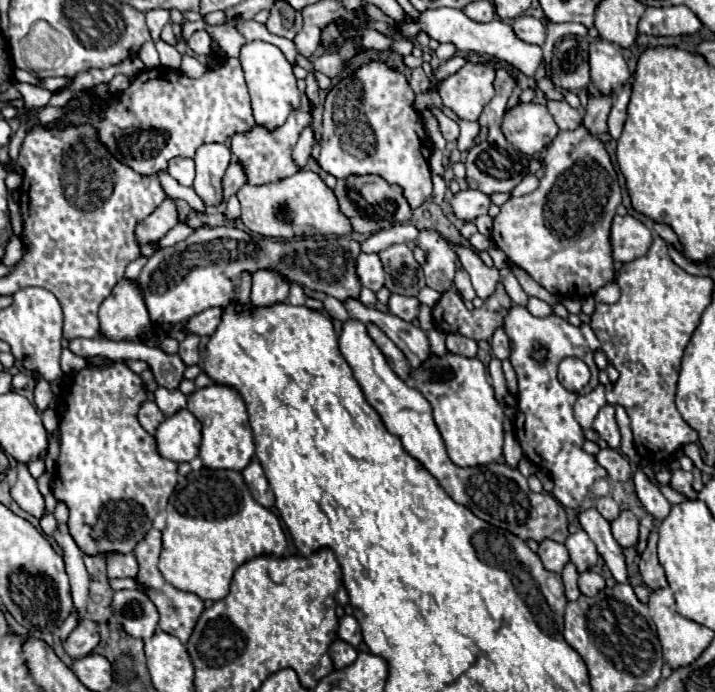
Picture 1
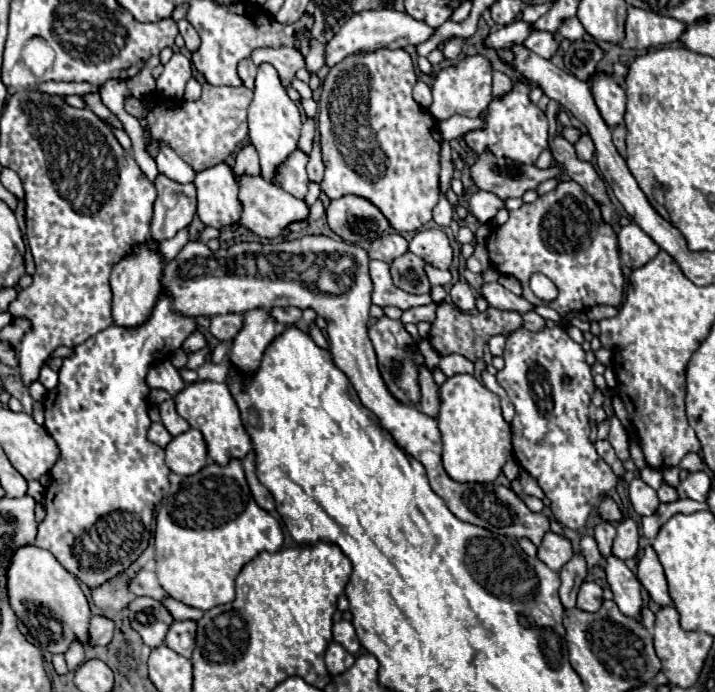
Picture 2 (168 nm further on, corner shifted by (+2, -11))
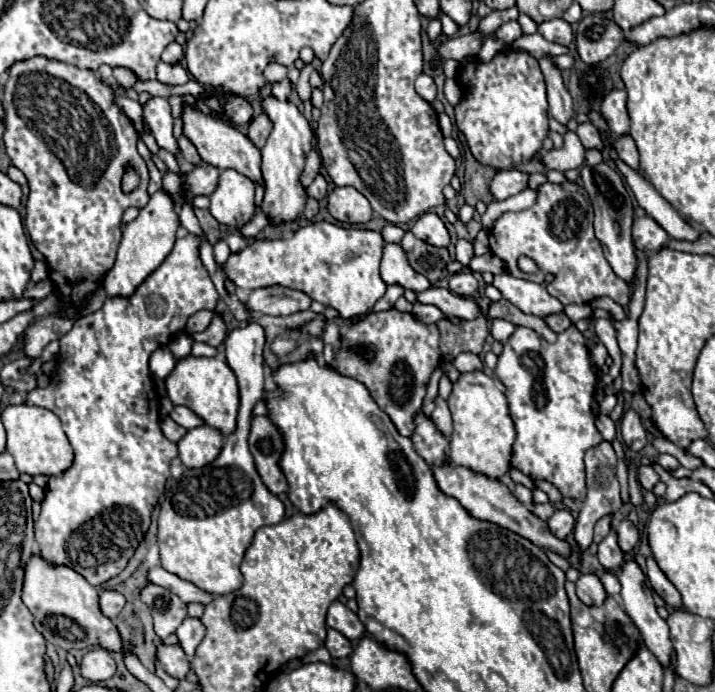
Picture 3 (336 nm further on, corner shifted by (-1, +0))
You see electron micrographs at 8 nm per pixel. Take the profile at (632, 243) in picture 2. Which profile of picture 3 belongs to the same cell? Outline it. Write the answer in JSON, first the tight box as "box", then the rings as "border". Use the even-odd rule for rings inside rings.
{"box":[633,216,669,254],"border":[[[641,216],[633,222],[633,244],[637,250],[651,254],[661,250],[669,242],[669,234],[651,218]]]}

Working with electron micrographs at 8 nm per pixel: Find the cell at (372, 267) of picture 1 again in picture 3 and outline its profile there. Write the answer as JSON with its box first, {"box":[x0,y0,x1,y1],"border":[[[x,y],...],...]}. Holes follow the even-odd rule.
{"box":[381,244,431,292],"border":[[[385,244],[383,258],[381,258],[381,278],[387,286],[397,284],[397,286],[413,290],[413,292],[423,292],[431,286],[425,276],[417,274],[409,266],[405,252],[399,244]]]}

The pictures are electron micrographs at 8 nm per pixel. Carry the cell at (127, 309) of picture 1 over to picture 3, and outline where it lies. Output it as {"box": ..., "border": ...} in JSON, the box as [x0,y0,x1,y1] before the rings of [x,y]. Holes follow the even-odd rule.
{"box":[103,190,179,298],"border":[[[163,190],[155,192],[151,196],[149,204],[139,210],[139,216],[123,228],[123,240],[117,250],[115,266],[103,280],[103,288],[105,288],[107,296],[109,298],[133,296],[135,290],[145,282],[145,278],[149,274],[153,274],[163,264],[167,254],[171,252],[171,248],[175,244],[177,228],[179,228],[179,216],[175,212],[175,204],[173,204],[171,196],[165,194]]]}

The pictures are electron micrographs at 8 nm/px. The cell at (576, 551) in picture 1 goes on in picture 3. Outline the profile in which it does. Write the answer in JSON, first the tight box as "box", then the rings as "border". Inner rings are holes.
{"box":[593,516,611,544],"border":[[[611,516],[601,518],[601,520],[595,524],[595,538],[593,538],[593,542],[595,542],[595,544],[599,544],[599,542],[607,536],[609,528],[611,528]]]}

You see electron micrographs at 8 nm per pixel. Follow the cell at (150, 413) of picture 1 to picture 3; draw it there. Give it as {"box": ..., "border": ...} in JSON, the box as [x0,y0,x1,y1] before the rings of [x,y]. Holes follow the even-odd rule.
{"box":[161,416,185,442],"border":[[[165,416],[163,420],[161,420],[161,430],[163,430],[163,434],[171,440],[171,442],[179,442],[183,436],[185,436],[185,428],[183,426],[179,426],[177,422],[173,422],[169,416]]]}

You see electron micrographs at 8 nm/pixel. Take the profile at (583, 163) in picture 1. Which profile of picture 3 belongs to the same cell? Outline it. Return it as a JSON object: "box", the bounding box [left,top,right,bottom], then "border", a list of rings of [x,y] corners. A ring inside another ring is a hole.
{"box":[489,182,631,306],"border":[[[575,182],[541,184],[537,188],[537,202],[531,208],[521,210],[521,212],[505,212],[495,222],[495,226],[491,228],[489,244],[491,244],[491,252],[507,264],[507,272],[515,278],[523,278],[523,280],[533,278],[533,282],[543,282],[539,278],[543,278],[545,274],[553,274],[555,276],[553,282],[545,284],[545,288],[561,304],[587,304],[587,302],[591,302],[599,296],[609,296],[621,306],[629,304],[631,286],[625,280],[619,280],[619,276],[615,276],[613,268],[607,264],[607,260],[603,256],[603,248],[601,248],[599,240],[595,238],[595,232],[591,228],[591,200],[587,200],[587,192],[583,192],[583,186],[579,186]],[[521,256],[527,256],[527,258],[535,260],[535,264],[539,266],[539,274],[521,272],[519,266],[517,266],[517,260]]]}

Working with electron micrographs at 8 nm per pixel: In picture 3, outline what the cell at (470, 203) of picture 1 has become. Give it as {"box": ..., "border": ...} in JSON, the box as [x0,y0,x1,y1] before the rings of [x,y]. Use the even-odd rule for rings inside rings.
{"box":[489,170,527,200],"border":[[[499,170],[489,184],[489,192],[495,200],[505,200],[527,188],[527,174],[517,170]]]}

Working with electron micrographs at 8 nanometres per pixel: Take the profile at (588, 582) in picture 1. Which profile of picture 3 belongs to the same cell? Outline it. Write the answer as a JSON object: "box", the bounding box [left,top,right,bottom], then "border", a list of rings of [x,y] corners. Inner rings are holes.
{"box":[575,574,607,606],"border":[[[581,574],[575,586],[577,586],[579,600],[589,606],[599,606],[607,598],[607,592],[597,574]]]}

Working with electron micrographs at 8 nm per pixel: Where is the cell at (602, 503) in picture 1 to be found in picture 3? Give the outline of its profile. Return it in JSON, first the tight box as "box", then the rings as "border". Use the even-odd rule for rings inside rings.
{"box":[597,528,625,570],"border":[[[611,528],[611,532],[609,532],[609,534],[603,538],[603,542],[599,544],[597,556],[599,556],[599,562],[601,562],[607,570],[613,570],[613,568],[617,568],[617,566],[623,564],[625,554],[621,552],[621,548],[619,548],[619,544],[617,544],[617,532],[615,532],[615,528]]]}

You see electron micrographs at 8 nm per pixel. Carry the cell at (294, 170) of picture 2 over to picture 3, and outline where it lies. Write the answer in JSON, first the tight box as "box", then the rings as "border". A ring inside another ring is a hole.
{"box":[301,150,321,188],"border":[[[311,150],[309,154],[307,154],[307,160],[305,160],[305,170],[303,170],[303,174],[301,174],[301,184],[303,184],[303,188],[307,188],[311,182],[313,182],[313,178],[319,174],[319,168],[321,168],[321,156],[315,152],[315,150]]]}

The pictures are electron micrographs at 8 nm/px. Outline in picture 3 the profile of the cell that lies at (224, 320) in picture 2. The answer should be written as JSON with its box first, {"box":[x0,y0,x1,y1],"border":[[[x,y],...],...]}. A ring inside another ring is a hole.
{"box":[245,286,311,316],"border":[[[283,286],[273,288],[259,288],[253,290],[245,302],[249,312],[269,314],[269,316],[289,316],[301,310],[307,310],[311,298],[299,290],[289,290]]]}

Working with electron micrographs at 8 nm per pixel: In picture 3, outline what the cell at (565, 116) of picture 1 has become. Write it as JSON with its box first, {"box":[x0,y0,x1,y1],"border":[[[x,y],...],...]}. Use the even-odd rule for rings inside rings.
{"box":[575,122,603,148],"border":[[[591,122],[579,124],[575,132],[577,132],[577,136],[581,138],[581,142],[583,142],[583,146],[585,146],[585,148],[599,148],[599,146],[603,144],[599,130],[597,130]]]}

